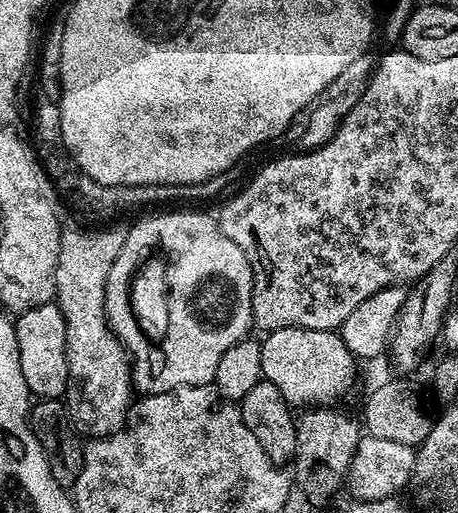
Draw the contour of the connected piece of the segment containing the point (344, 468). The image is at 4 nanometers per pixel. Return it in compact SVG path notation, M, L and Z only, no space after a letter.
M320 405L305 410L297 420L295 453L292 458L292 473L301 489L312 497L326 497L332 494L347 478L349 463L362 437L359 422L348 415Z

